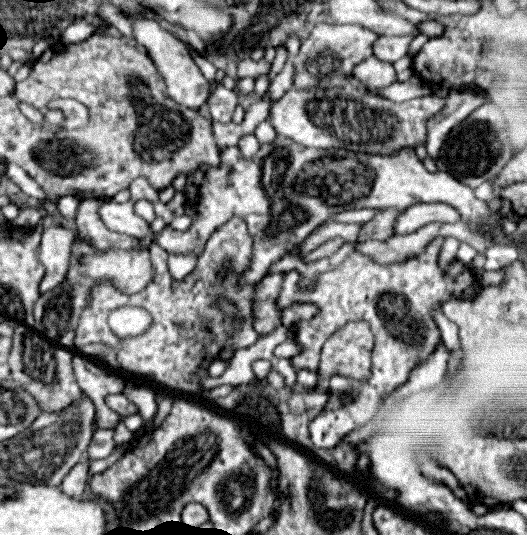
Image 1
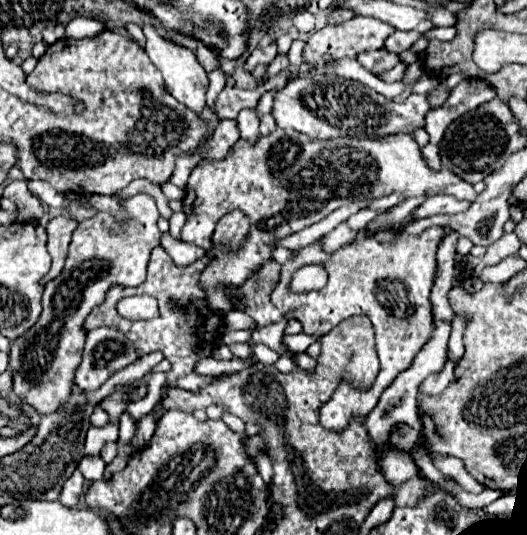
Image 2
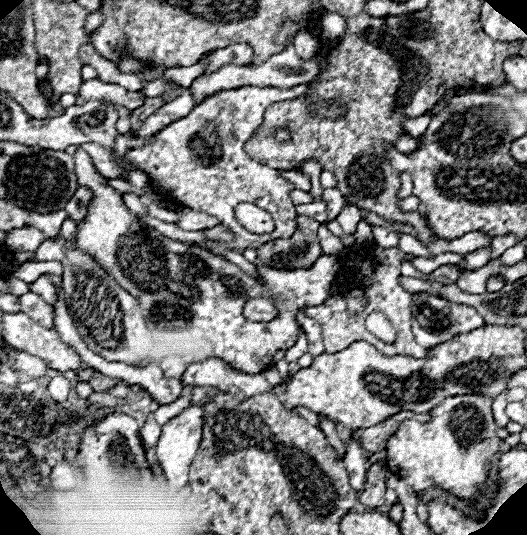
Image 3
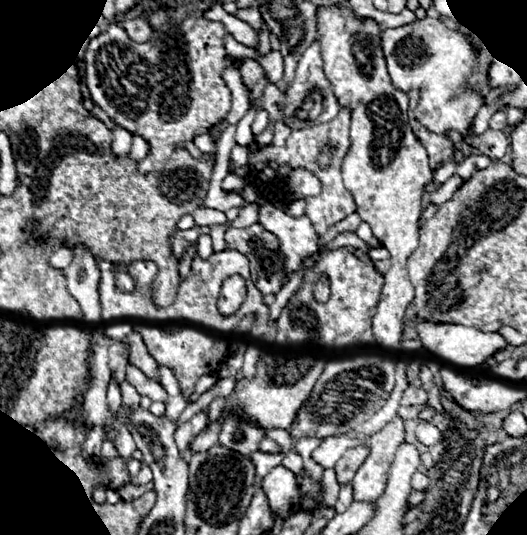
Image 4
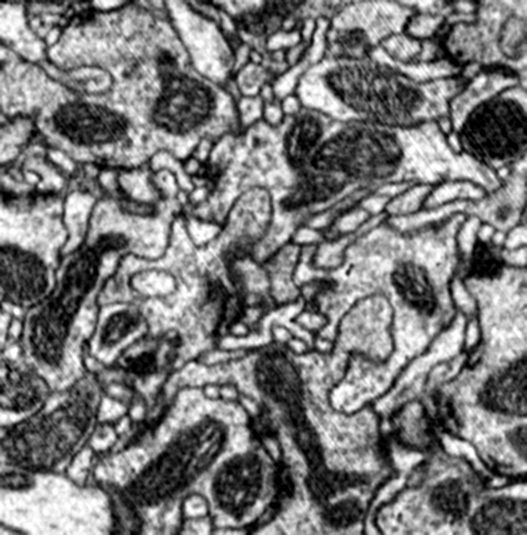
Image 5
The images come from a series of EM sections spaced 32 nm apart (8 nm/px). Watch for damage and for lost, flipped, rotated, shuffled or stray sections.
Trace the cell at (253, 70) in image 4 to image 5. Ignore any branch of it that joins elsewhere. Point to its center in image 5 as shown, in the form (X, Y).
(138, 409)

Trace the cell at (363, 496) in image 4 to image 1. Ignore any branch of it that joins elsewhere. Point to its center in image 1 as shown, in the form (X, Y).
(329, 55)

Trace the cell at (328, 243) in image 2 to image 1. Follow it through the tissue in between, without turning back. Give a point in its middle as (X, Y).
(329, 247)

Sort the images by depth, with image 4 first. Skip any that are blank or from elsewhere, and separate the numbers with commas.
4, 3, 2, 5, 1

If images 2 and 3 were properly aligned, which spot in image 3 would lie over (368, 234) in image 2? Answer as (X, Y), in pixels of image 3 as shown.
(177, 201)

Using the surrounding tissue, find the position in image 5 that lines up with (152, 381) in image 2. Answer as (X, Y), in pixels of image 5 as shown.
(166, 356)

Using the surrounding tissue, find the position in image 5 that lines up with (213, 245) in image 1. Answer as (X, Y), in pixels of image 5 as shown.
(236, 215)

